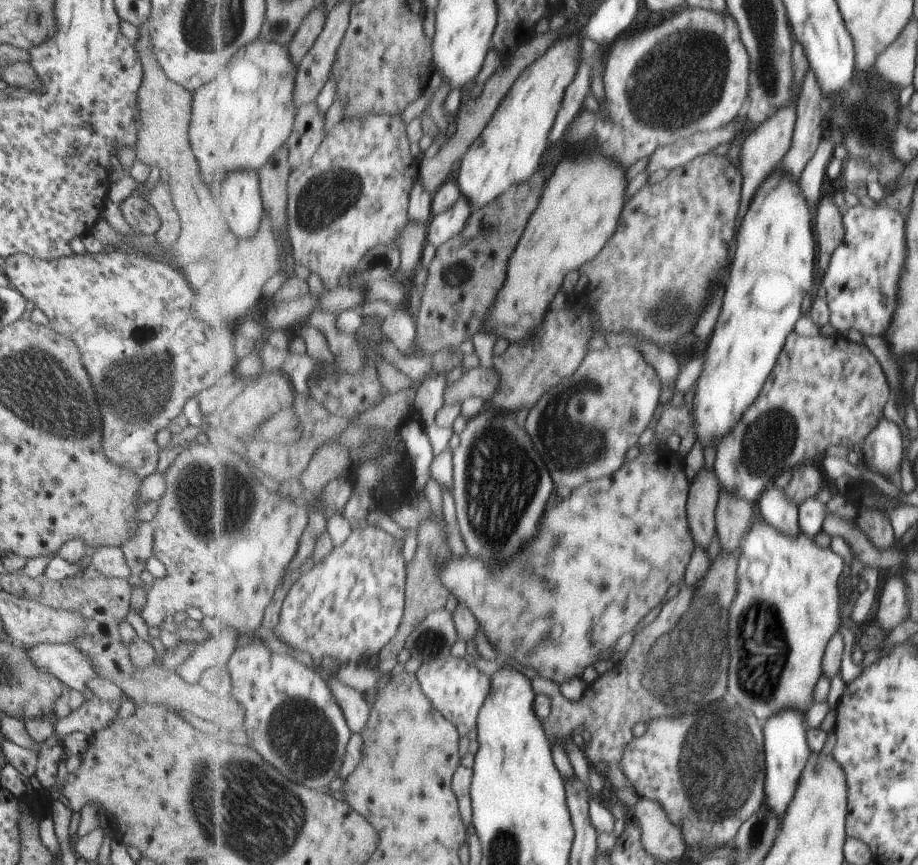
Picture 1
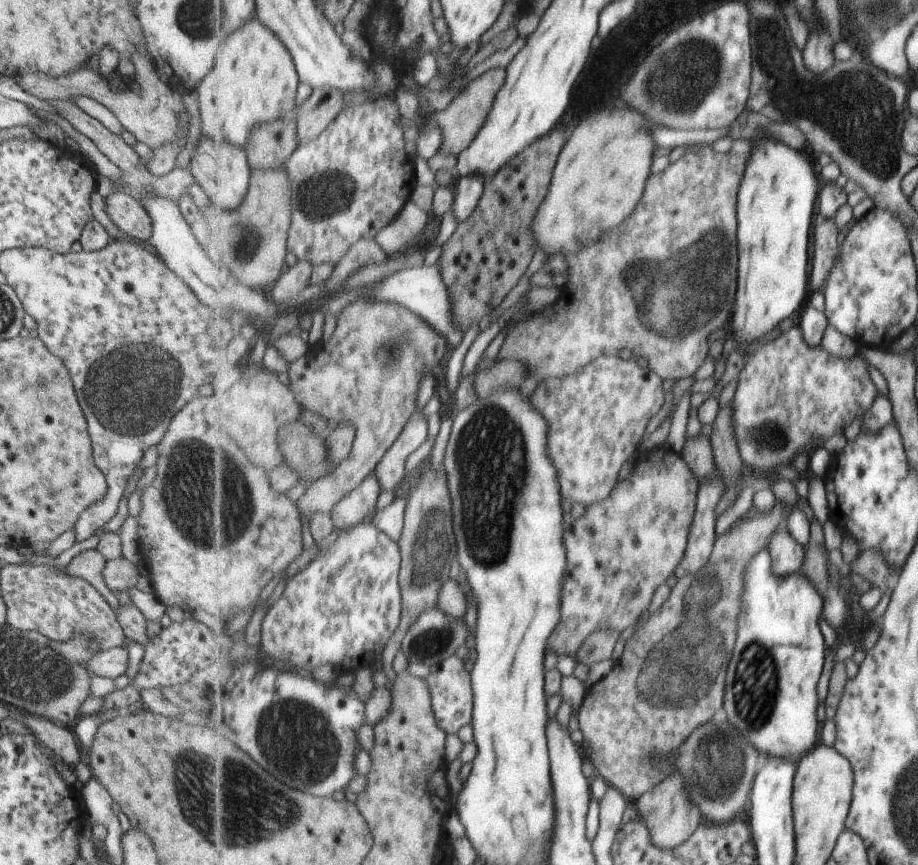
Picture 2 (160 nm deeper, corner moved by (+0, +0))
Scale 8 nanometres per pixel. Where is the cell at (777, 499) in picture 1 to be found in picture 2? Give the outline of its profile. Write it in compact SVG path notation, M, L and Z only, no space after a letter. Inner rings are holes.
M782 525L773 534L768 550L773 556L773 572L777 576L785 578L802 570L807 548L789 534L786 525Z

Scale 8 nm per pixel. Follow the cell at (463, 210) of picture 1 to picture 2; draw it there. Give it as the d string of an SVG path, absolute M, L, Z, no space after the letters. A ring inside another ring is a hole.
M483 176L456 177L455 179L455 200L453 204L453 216L457 223L465 222L475 212L484 194L486 181Z

